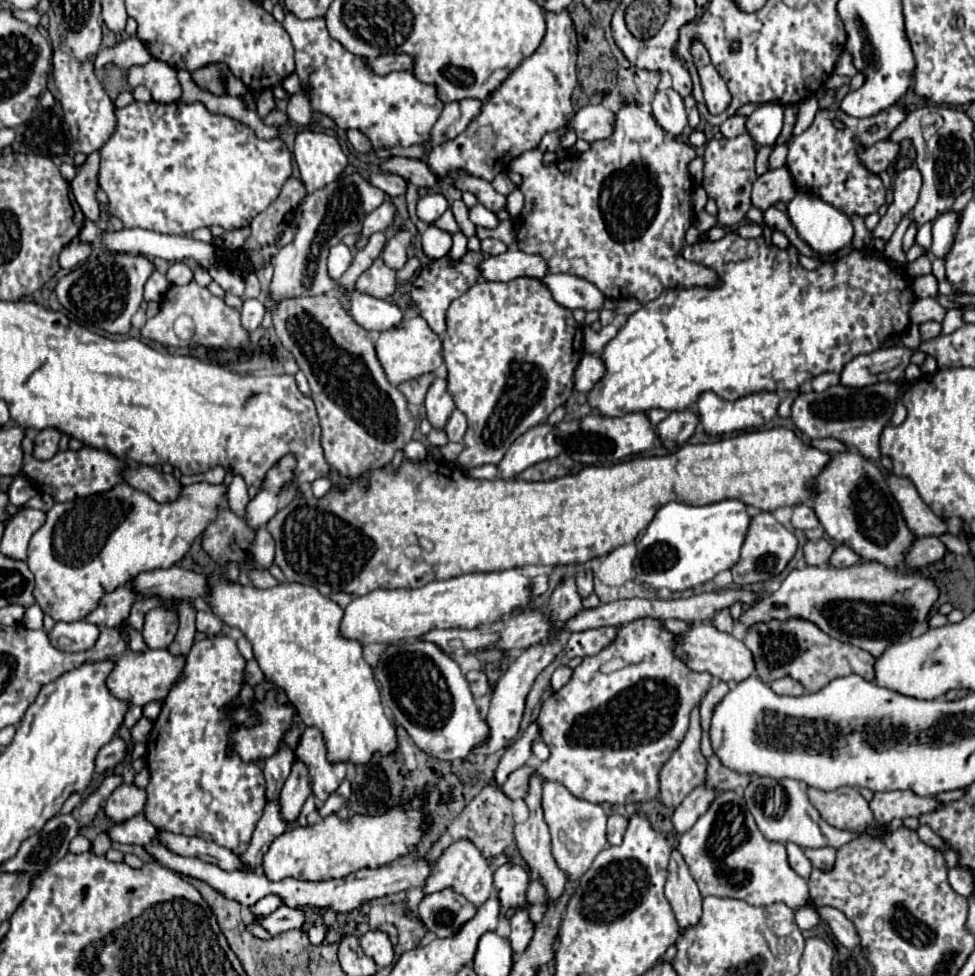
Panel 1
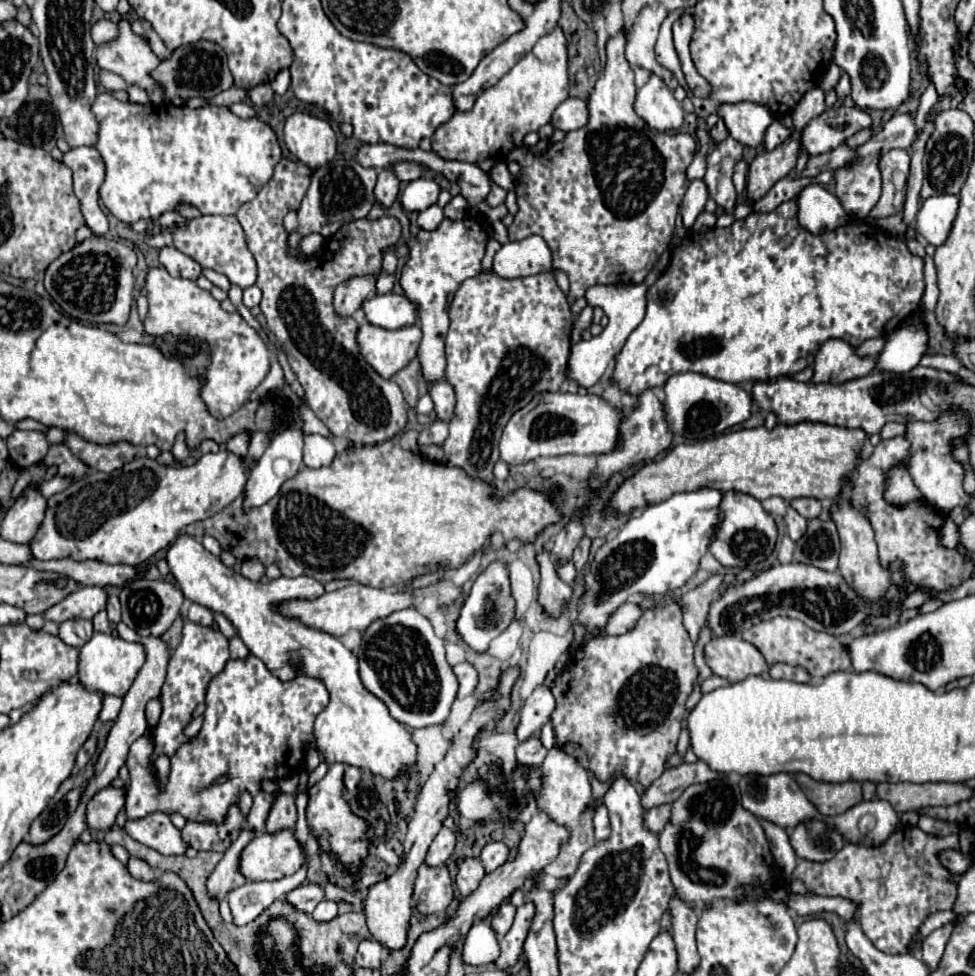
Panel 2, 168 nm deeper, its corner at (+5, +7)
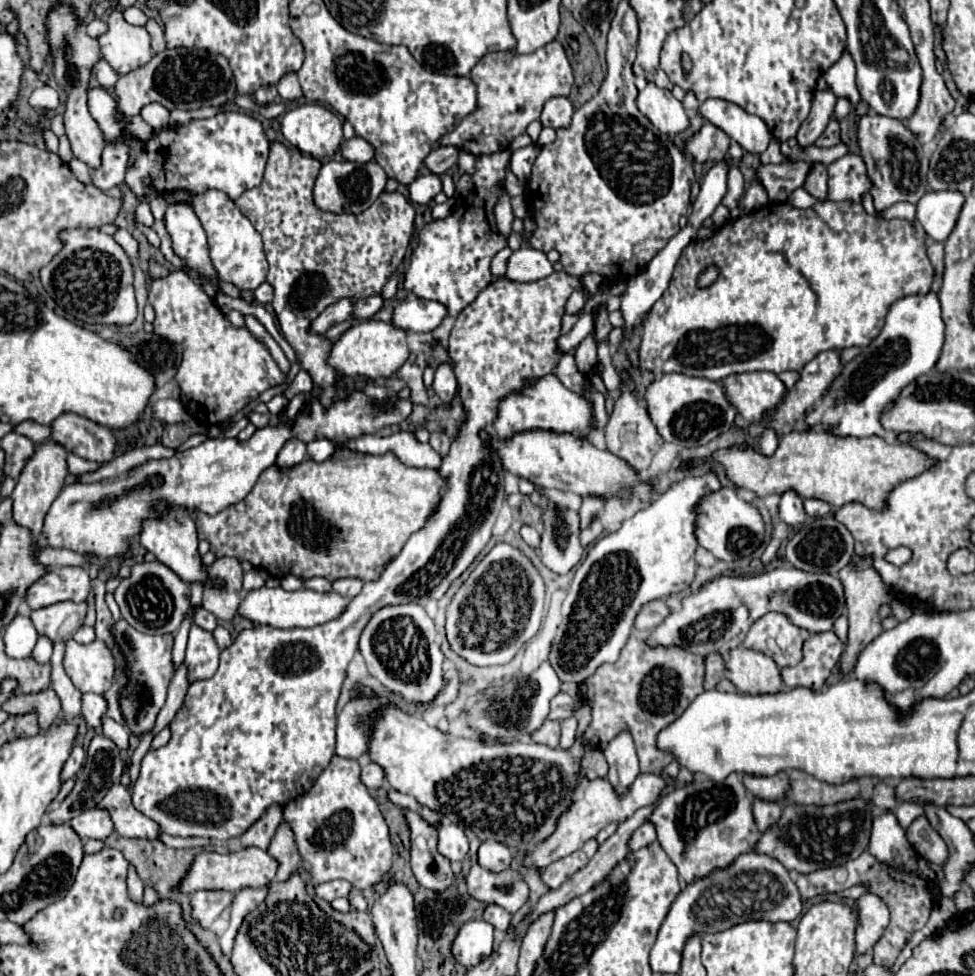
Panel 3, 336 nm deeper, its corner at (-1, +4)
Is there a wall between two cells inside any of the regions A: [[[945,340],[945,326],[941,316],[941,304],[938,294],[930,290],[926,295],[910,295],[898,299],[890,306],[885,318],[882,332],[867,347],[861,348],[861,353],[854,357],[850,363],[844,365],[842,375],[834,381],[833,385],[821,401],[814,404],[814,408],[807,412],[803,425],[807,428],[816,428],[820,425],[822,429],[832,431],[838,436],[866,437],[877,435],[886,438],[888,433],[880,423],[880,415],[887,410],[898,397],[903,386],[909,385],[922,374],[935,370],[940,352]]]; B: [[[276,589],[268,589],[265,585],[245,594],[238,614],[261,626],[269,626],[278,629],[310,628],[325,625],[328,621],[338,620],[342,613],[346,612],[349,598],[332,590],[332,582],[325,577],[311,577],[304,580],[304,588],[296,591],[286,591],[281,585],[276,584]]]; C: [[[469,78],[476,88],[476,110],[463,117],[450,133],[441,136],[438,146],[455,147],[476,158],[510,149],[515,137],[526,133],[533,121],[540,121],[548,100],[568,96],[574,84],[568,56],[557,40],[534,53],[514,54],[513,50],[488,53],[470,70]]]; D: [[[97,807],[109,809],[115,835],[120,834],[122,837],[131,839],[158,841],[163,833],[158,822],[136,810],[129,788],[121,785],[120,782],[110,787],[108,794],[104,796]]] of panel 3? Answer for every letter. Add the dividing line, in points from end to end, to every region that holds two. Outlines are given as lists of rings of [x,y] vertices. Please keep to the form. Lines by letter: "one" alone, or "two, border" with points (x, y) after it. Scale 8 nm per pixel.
A: one
B: two, border (304, 588), (310, 588), (319, 592), (331, 590)
C: one
D: one

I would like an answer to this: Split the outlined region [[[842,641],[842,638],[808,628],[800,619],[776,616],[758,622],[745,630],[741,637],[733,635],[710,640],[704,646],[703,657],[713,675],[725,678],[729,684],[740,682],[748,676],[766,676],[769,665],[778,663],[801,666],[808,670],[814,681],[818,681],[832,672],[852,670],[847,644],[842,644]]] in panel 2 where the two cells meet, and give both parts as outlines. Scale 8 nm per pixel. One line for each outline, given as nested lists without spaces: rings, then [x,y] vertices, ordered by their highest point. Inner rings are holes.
[[[776,616],[766,621],[760,621],[755,626],[745,630],[741,635],[746,642],[758,648],[758,651],[768,665],[778,663],[789,666],[801,666],[813,676],[814,681],[821,680],[832,672],[851,671],[852,662],[846,642],[826,632],[818,632],[808,628],[800,619]]]
[[[736,635],[710,640],[704,646],[703,657],[713,675],[725,678],[729,684],[748,676],[766,676],[769,671],[768,662],[758,648]]]

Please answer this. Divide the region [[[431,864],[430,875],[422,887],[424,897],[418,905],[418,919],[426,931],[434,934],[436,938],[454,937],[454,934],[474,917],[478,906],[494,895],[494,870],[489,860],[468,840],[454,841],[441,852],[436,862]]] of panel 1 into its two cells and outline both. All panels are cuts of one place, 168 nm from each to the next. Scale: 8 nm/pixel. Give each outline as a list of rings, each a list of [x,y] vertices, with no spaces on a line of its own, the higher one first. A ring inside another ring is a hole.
[[[454,841],[445,851],[441,852],[441,856],[436,859],[436,862],[431,864],[430,875],[422,887],[424,896],[444,889],[453,889],[455,893],[463,895],[474,905],[480,906],[495,893],[493,886],[494,870],[490,866],[489,860],[483,857],[481,851],[475,847],[472,841]]]
[[[453,889],[425,895],[418,906],[421,925],[439,939],[454,937],[478,909],[478,906]]]

